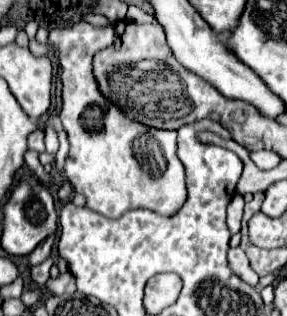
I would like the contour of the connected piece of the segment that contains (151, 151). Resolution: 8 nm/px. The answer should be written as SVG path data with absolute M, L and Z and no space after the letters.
M85 20L61 30L57 44L63 84L59 120L69 138L65 176L73 182L75 192L85 196L85 208L101 216L115 220L135 208L147 208L159 216L173 216L187 200L185 168L175 154L177 132L129 122L117 106L101 96L93 78L93 54L111 46L113 38L111 26L101 28Z

